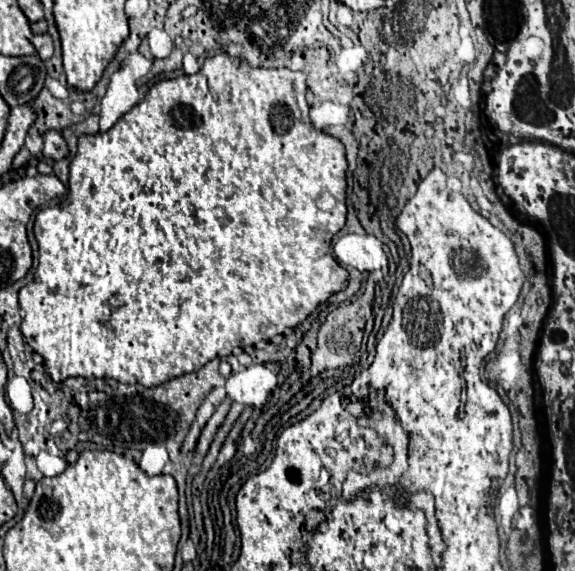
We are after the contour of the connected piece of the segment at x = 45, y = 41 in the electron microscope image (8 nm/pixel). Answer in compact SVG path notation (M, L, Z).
M38 34L38 36L34 36L32 44L36 46L36 50L42 56L42 60L48 60L52 56L52 52L54 52L54 42L52 42L50 34Z

